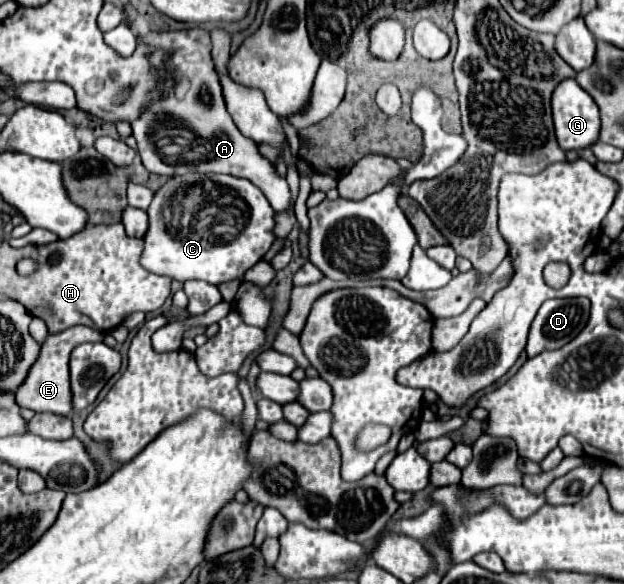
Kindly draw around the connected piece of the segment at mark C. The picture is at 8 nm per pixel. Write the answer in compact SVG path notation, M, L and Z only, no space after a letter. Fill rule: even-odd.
M177 175L171 177L153 197L153 203L147 209L149 215L149 229L143 237L145 247L141 253L141 265L155 273L165 275L175 281L189 281L199 279L211 285L219 285L225 281L241 279L247 269L251 269L275 241L273 227L275 227L275 211L269 205L267 197L259 187L255 187L247 179L239 179L233 175ZM207 193L217 193L219 197L211 201Z

